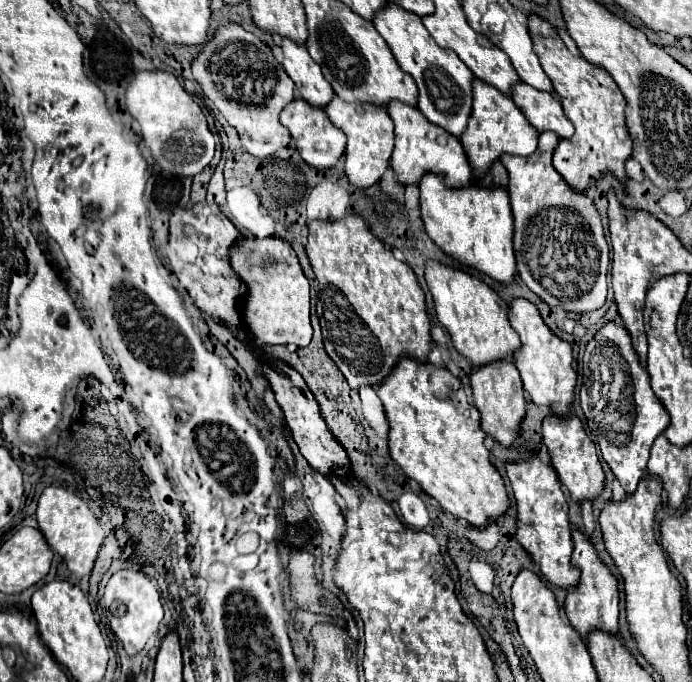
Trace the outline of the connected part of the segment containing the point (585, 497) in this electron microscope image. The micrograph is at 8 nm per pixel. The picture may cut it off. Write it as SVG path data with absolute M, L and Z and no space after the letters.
M548 415L542 423L542 441L548 447L552 467L556 471L560 483L568 489L570 497L578 503L594 501L604 489L604 471L598 461L596 447L592 443L592 439L586 435L580 419L574 415L568 415L568 417Z

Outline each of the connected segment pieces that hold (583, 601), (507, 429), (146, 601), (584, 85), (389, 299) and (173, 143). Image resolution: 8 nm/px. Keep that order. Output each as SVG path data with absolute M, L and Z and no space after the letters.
M572 531L574 539L574 553L572 563L582 571L580 583L576 589L572 589L566 597L566 615L570 625L576 629L576 633L586 641L592 631L604 631L610 635L618 633L618 581L608 571L608 567L598 559L598 553L594 551L592 543L578 531Z
M506 361L506 365L490 365L490 369L474 369L474 373L470 375L470 385L476 409L482 415L482 429L500 445L512 447L512 443L520 435L520 423L526 415L522 379L514 363Z
M122 569L116 571L104 591L104 609L108 613L108 621L116 637L122 641L128 655L136 655L144 649L146 641L158 633L158 625L164 617L164 609L160 603L160 593L150 577L146 577L142 571L134 569Z
M530 15L528 29L542 69L552 81L556 93L560 95L560 103L566 117L576 127L576 133L570 137L570 141L558 143L554 151L554 169L578 193L586 193L590 183L598 181L604 173L612 173L624 185L628 179L624 163L632 155L632 139L628 135L624 119L626 99L622 91L602 67L590 65L582 57L574 57L564 45L564 41L558 37L556 29L546 19Z
M346 215L342 221L310 221L308 231L306 253L320 287L316 313L322 327L324 349L346 377L350 389L380 385L402 357L426 363L432 345L432 323L426 315L424 291L420 289L414 271L382 245L358 215Z
M136 71L126 89L126 107L140 123L142 139L156 163L174 175L198 175L214 157L214 135L198 103L184 91L172 71Z

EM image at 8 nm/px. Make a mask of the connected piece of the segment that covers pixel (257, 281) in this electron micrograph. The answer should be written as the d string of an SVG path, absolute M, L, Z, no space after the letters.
M242 237L230 253L232 269L248 285L242 307L244 325L250 335L264 345L298 345L306 347L312 339L310 325L310 285L302 273L298 257L288 241L280 237Z

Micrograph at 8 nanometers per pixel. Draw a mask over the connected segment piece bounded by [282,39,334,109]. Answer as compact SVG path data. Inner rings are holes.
M282 39L282 49L284 71L298 87L300 97L312 107L324 109L332 101L334 91L330 89L330 83L322 77L318 65L314 65L314 59L308 55L308 49L304 45L294 45L294 41L290 39Z

